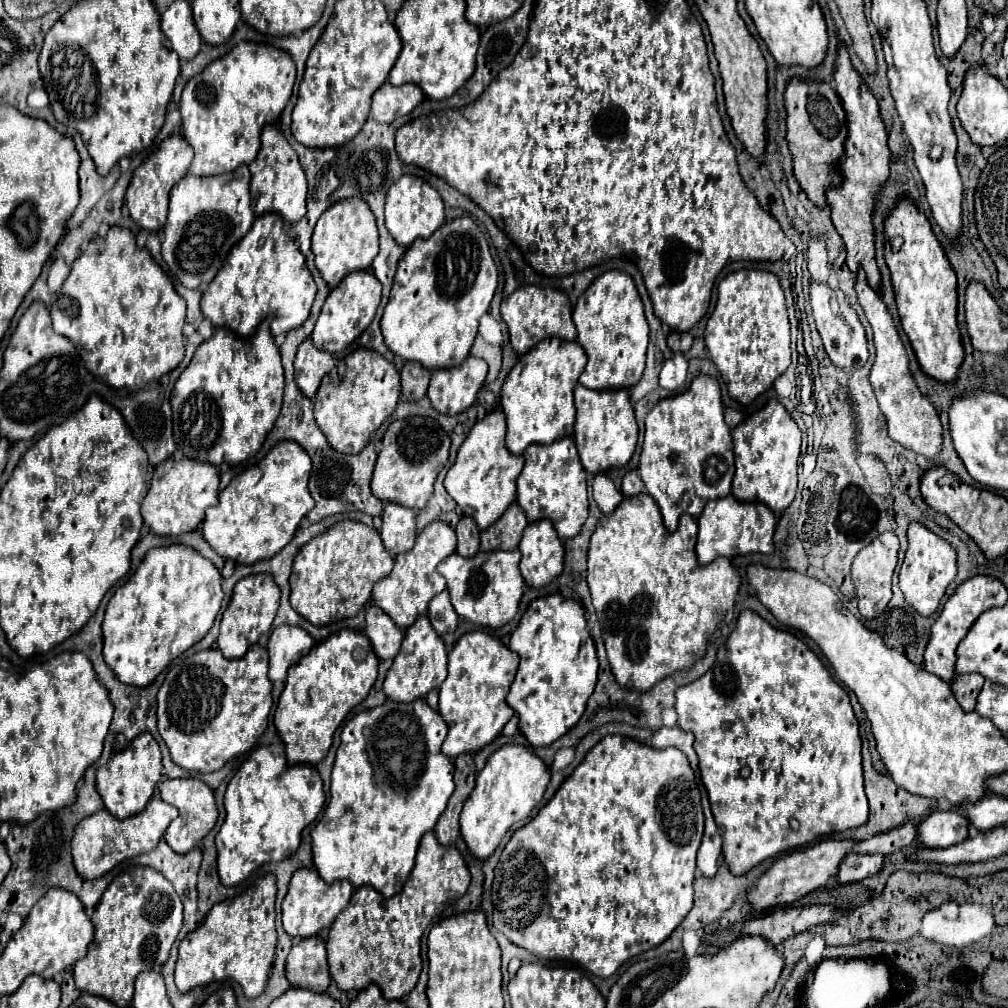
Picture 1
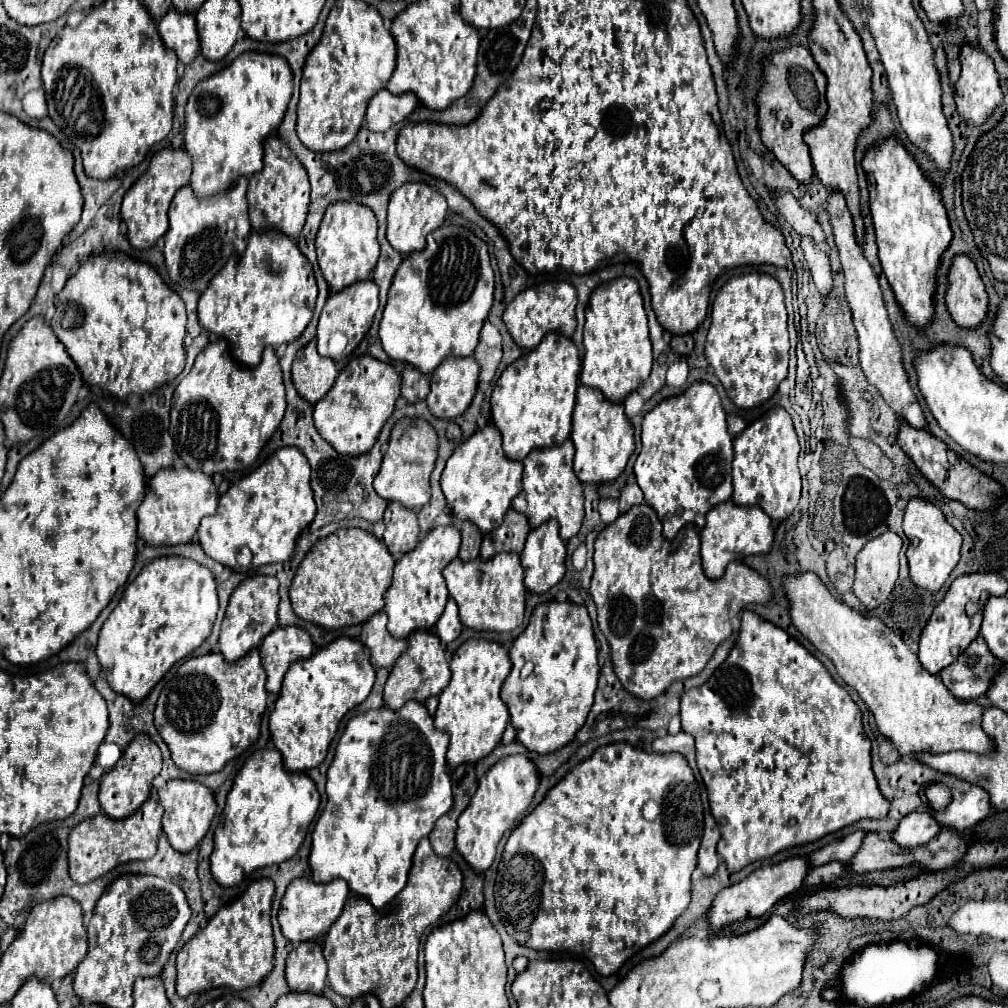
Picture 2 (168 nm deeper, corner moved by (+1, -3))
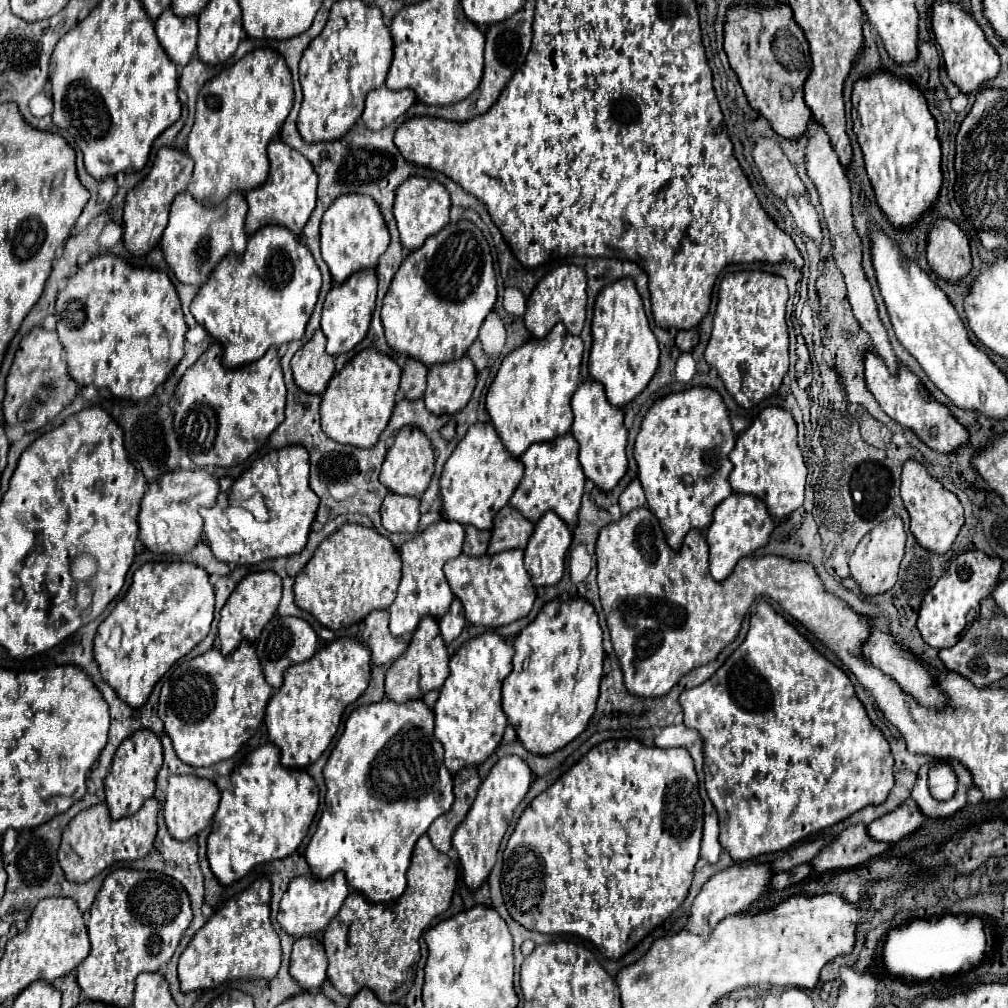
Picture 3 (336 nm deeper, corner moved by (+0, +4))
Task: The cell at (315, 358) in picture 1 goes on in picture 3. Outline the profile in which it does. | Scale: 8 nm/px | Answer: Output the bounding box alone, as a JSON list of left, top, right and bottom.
[291,331,335,393]

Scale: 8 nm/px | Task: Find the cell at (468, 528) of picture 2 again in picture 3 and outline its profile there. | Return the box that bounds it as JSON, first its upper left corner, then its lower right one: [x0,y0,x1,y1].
[463,525,491,555]

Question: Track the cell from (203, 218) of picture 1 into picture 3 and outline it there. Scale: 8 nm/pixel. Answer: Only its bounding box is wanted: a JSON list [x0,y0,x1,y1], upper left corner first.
[161,191,247,287]

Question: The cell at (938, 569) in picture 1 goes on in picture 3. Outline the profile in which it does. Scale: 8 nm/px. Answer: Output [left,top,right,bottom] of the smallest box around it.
[901,459,963,553]

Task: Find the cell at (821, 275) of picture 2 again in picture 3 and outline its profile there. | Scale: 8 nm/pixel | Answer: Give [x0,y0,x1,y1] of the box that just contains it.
[785,197,821,243]

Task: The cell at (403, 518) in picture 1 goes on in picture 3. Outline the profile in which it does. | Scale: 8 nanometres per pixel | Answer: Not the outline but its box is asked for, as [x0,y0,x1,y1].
[381,493,419,533]

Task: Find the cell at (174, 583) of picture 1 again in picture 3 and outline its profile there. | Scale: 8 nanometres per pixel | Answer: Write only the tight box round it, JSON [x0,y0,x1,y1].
[93,563,215,709]

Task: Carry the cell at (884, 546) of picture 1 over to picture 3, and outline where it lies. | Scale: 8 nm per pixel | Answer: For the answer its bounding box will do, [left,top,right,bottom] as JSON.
[849,517,907,595]

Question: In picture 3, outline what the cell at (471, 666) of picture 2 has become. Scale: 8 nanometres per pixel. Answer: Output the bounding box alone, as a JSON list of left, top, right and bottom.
[435,633,513,773]

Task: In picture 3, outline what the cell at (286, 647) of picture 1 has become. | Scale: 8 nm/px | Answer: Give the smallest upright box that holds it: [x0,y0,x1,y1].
[255,615,317,689]

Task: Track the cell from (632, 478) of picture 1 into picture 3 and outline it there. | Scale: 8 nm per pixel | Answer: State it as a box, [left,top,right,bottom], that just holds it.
[619,479,647,515]

